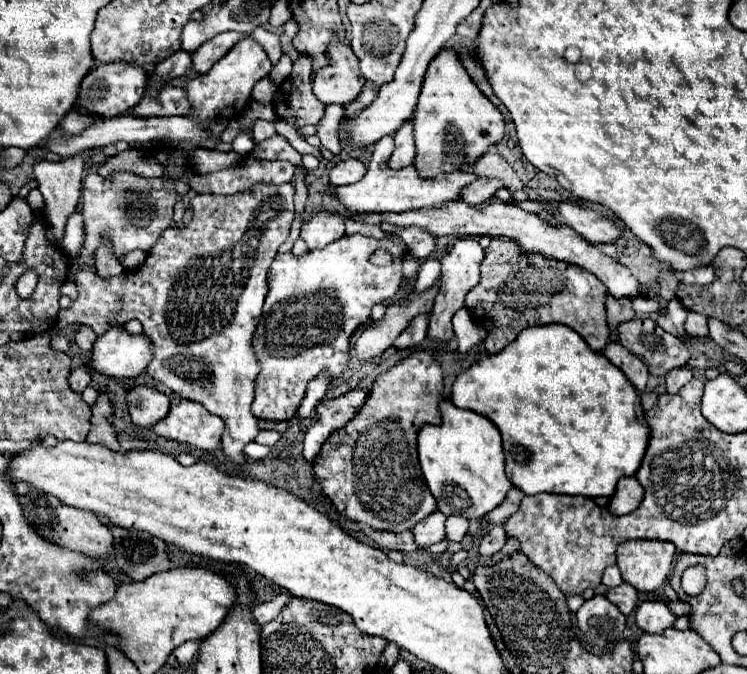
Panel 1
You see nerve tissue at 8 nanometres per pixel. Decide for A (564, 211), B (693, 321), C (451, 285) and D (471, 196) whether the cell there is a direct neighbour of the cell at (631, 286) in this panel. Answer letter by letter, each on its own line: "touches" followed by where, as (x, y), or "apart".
A: touches (577, 233)
B: apart
C: touches (468, 235)
D: touches (475, 205)

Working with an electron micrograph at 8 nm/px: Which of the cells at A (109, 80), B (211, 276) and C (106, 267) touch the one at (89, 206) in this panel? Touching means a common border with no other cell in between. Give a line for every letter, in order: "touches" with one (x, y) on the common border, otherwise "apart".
A: apart
B: touches (159, 237)
C: touches (110, 251)

